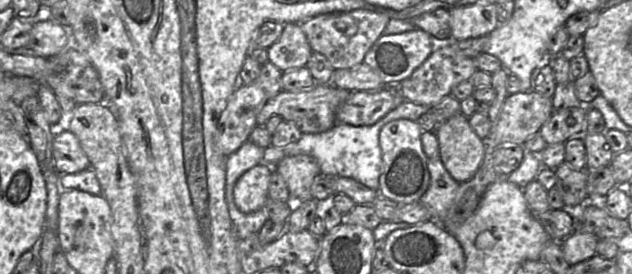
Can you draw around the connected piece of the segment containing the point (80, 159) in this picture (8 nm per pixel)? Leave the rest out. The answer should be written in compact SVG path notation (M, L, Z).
M57 128L52 142L55 170L59 174L77 173L90 168L90 161L78 138L66 128Z

